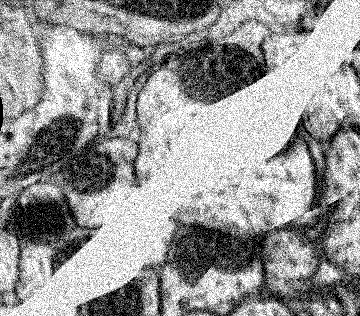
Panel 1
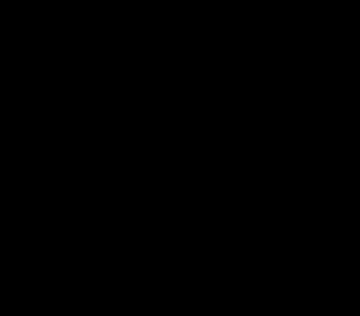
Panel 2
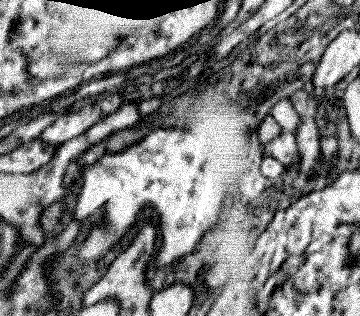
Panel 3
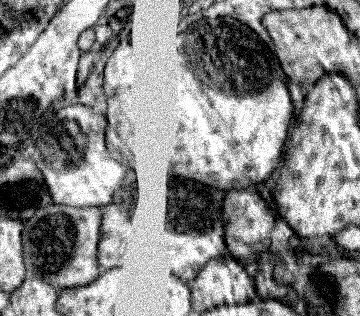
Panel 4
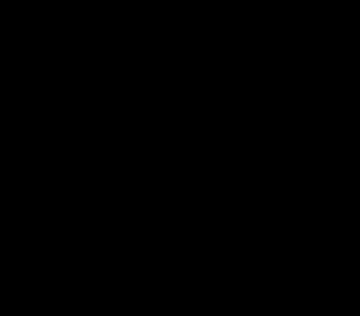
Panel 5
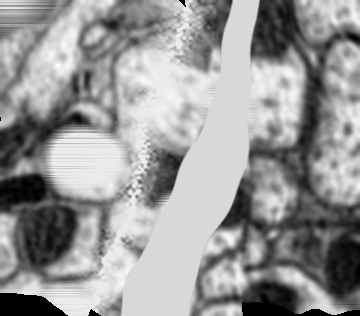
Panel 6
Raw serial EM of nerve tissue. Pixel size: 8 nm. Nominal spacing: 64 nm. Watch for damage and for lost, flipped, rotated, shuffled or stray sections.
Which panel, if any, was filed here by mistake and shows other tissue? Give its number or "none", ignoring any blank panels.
3

